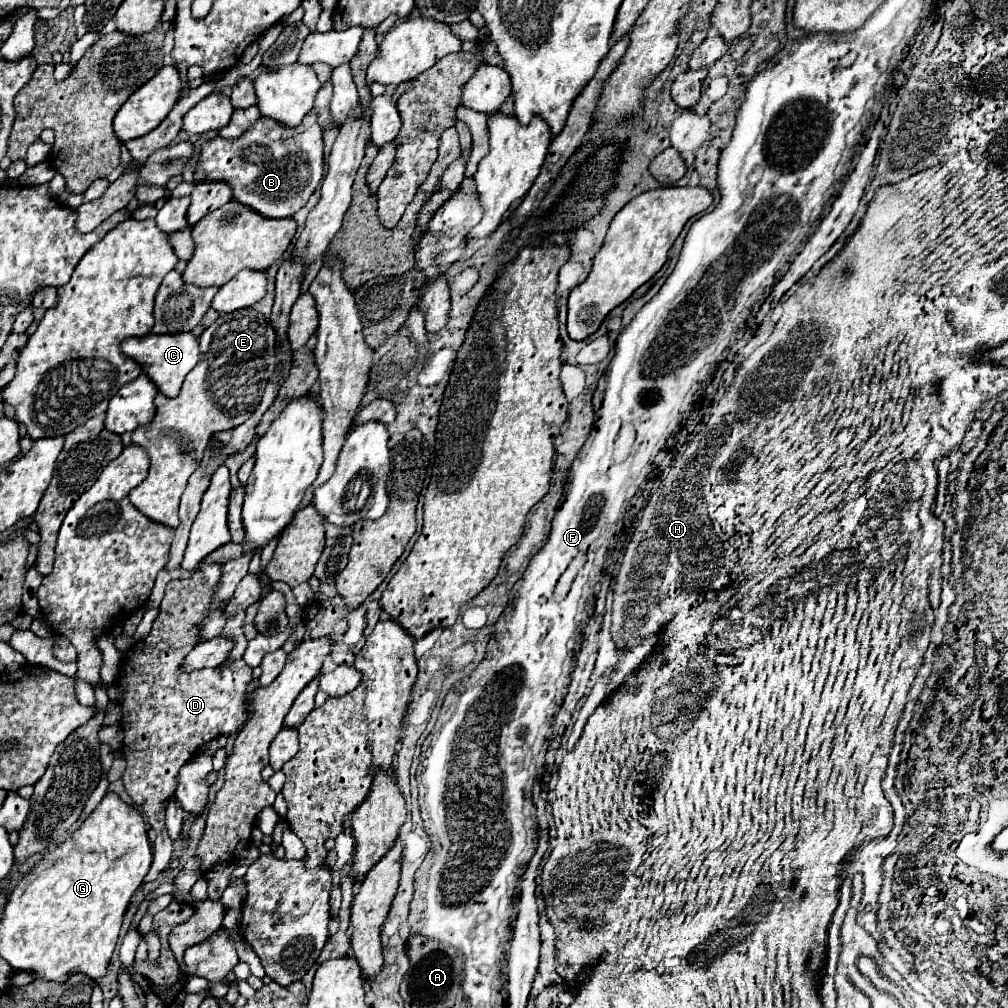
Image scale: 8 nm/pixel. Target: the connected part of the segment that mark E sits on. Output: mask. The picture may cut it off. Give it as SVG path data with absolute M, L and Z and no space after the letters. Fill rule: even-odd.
M245 308L239 312L231 312L231 314L223 314L219 316L199 338L201 344L201 354L205 356L203 362L199 362L185 378L183 388L179 392L179 396L175 398L167 398L163 394L157 394L155 398L155 406L157 406L157 416L149 426L139 426L131 436L133 436L133 444L141 446L149 458L151 458L151 468L147 478L129 494L131 504L143 512L147 518L161 522L165 526L177 528L179 526L179 498L187 486L187 478L197 470L205 446L209 442L209 438L221 430L231 430L239 424L243 424L259 406L265 386L275 370L275 330L273 326L263 318L263 314L259 314L253 308Z

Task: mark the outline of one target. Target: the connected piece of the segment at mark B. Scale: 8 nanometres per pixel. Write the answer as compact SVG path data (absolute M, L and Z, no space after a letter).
M313 108L297 128L281 126L271 118L259 118L249 130L237 140L225 140L217 136L201 144L199 164L195 166L195 182L227 182L233 190L233 200L243 202L243 206L253 208L265 218L291 218L297 210L301 210L309 196L315 192L323 178L323 132L317 122L317 110Z

